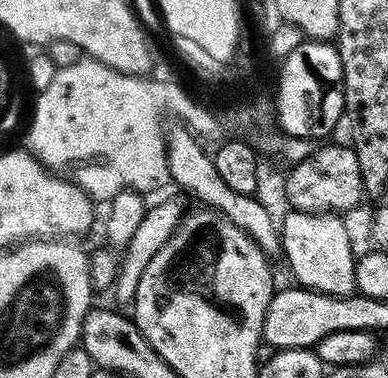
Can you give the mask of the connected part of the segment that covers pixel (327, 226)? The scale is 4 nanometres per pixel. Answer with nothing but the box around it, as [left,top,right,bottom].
[281,209,357,297]

